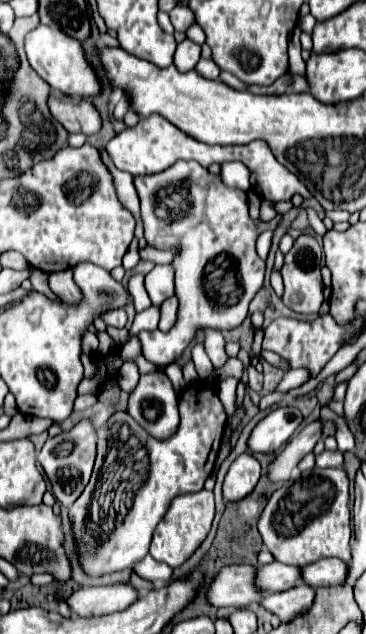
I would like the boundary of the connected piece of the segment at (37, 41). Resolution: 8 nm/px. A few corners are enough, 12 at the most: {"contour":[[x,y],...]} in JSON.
{"contour":[[57,26],[25,38],[29,64],[67,96],[99,96],[79,40]]}

